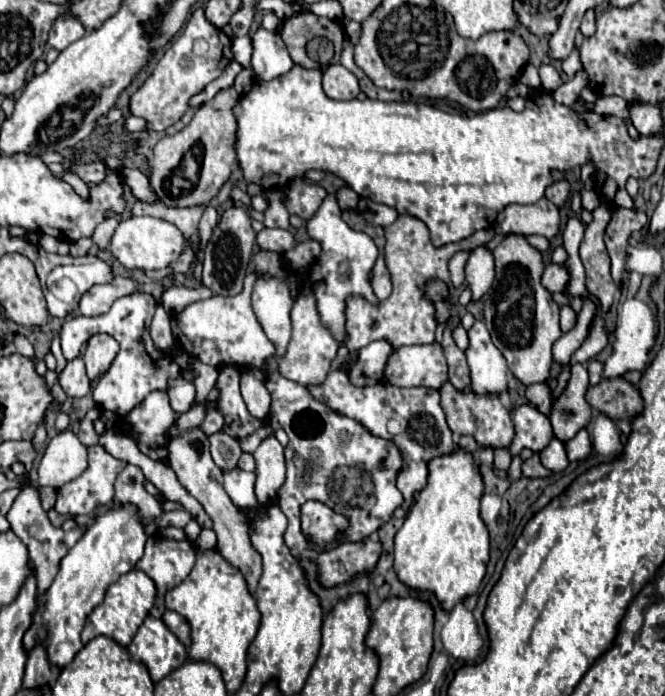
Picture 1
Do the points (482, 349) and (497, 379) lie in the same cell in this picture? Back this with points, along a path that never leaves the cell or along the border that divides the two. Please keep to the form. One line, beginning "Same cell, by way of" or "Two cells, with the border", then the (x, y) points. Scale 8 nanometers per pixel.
Same cell, by way of (485, 367)

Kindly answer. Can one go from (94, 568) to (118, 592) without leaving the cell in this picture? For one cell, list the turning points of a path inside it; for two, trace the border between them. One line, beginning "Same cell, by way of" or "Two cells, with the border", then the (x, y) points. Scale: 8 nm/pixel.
Two cells, with the border (85, 645), (81, 641), (81, 633), (88, 616), (98, 604), (102, 603), (106, 590), (114, 582), (117, 582), (120, 576), (135, 569)

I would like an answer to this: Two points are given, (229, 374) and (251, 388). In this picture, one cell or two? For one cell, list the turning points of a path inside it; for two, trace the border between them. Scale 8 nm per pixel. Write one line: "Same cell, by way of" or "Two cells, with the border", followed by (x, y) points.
Two cells, with the border (242, 368), (240, 382), (242, 398), (250, 414), (255, 416), (255, 419), (266, 422)

